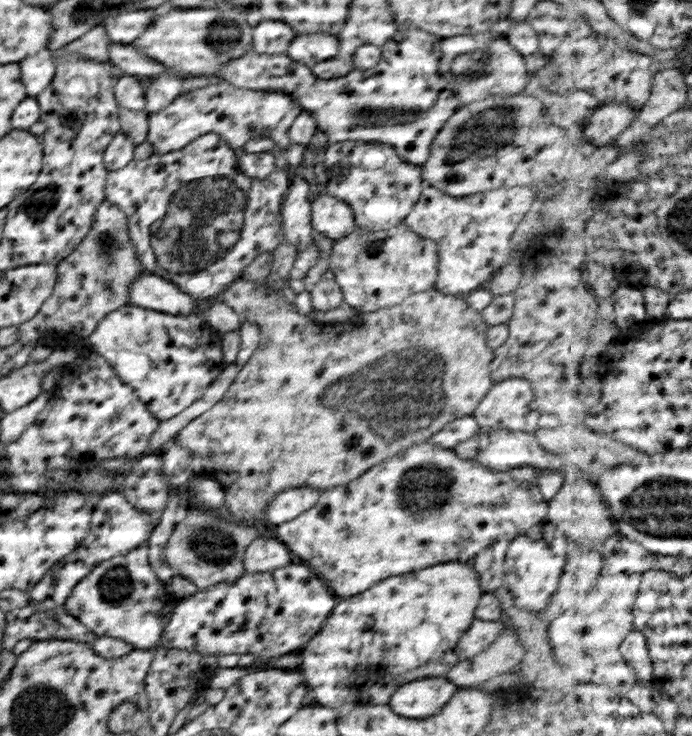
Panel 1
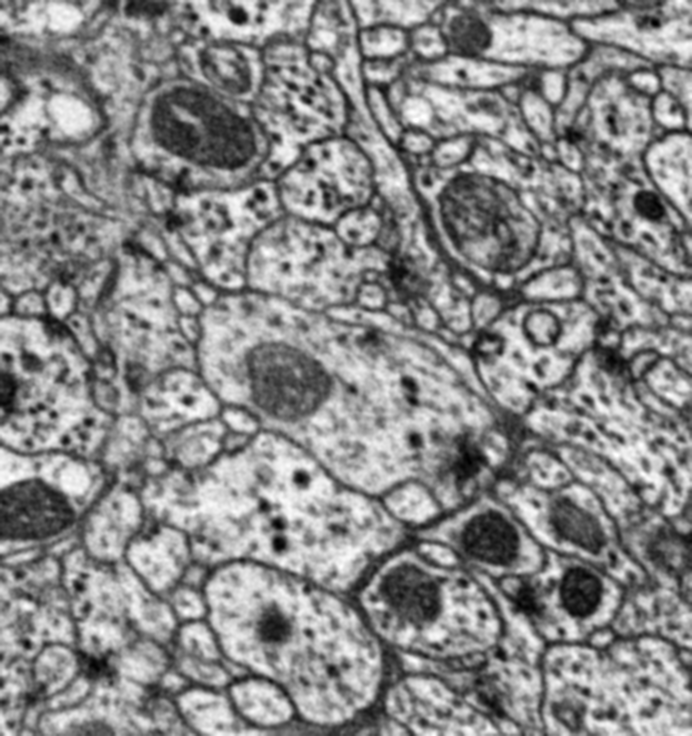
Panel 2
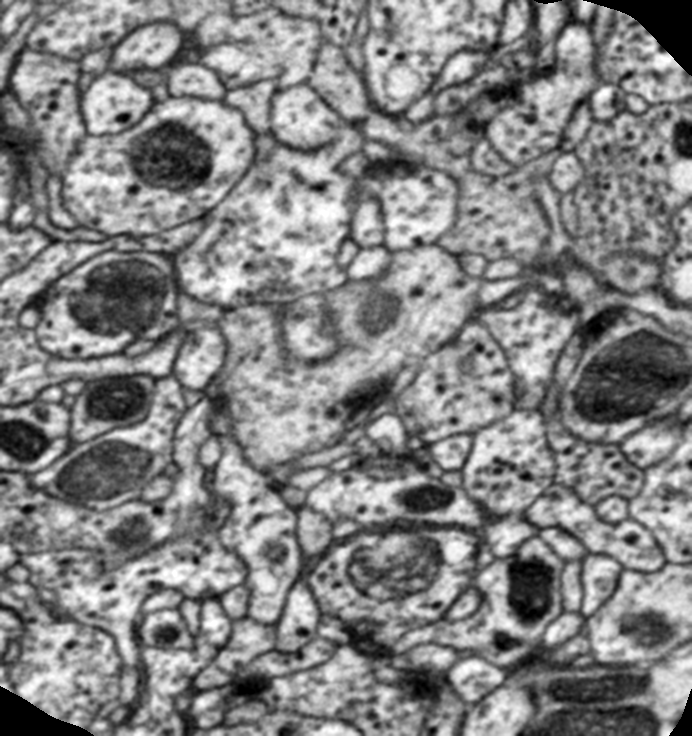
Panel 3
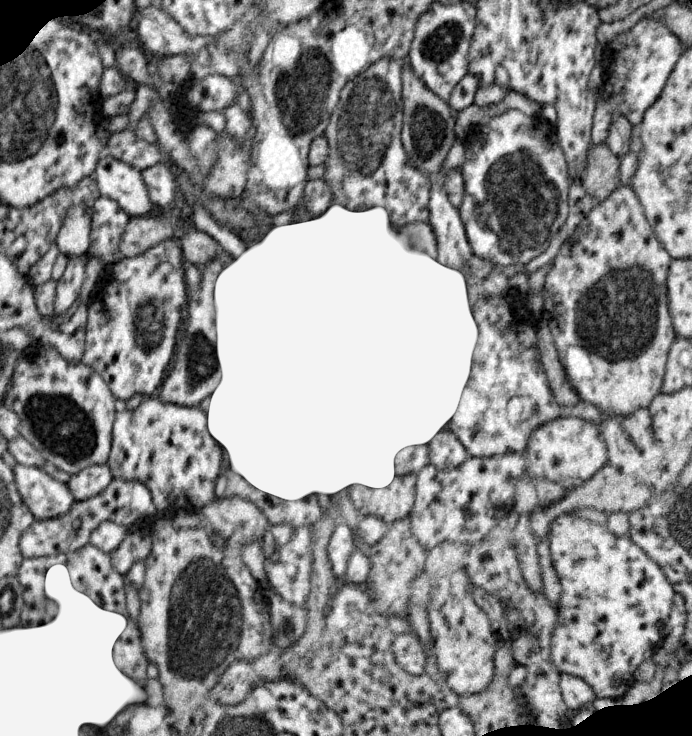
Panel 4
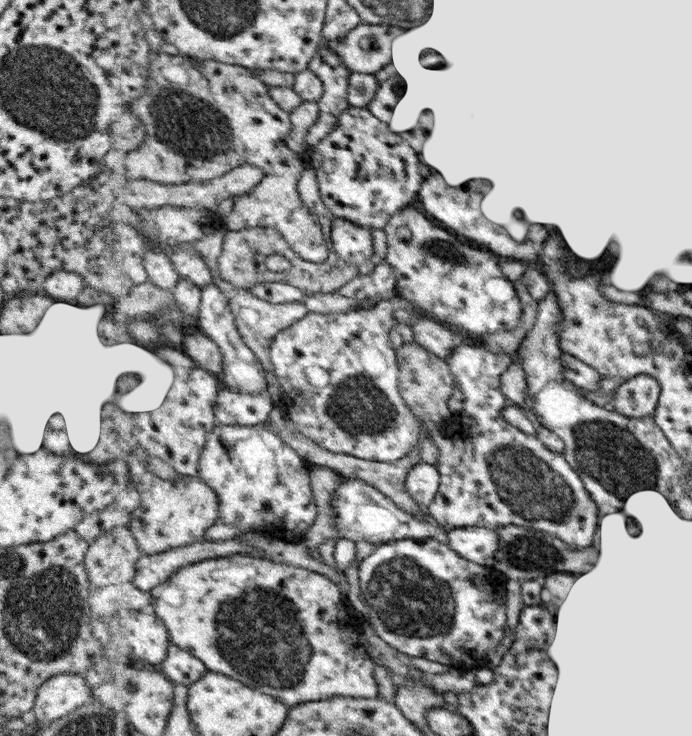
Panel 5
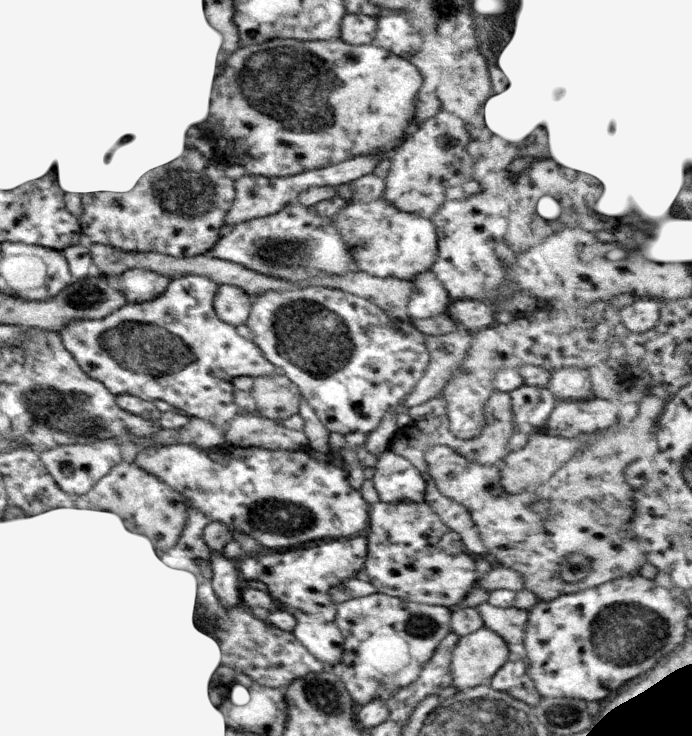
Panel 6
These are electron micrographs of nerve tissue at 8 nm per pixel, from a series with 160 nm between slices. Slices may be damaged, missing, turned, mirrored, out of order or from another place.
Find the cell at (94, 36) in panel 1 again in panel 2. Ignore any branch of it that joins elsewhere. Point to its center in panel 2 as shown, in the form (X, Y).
(602, 60)

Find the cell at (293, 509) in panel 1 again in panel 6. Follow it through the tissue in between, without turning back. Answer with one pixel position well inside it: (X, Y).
(229, 304)

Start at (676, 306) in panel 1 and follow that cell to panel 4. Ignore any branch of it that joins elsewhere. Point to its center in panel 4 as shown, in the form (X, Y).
(458, 728)

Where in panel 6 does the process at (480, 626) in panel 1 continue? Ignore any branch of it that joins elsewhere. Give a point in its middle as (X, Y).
(357, 30)

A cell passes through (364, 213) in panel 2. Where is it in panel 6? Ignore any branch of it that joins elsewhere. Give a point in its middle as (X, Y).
(395, 480)

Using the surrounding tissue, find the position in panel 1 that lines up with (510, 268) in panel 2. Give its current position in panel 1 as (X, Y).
(181, 268)

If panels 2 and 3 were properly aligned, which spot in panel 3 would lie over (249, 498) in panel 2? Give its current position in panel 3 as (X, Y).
(291, 215)

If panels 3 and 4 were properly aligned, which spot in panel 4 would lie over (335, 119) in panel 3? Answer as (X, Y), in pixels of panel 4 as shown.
(570, 476)

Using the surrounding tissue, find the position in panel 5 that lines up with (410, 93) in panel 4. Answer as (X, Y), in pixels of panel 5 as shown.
(557, 555)

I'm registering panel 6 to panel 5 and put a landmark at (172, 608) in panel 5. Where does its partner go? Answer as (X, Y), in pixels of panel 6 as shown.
(391, 75)

